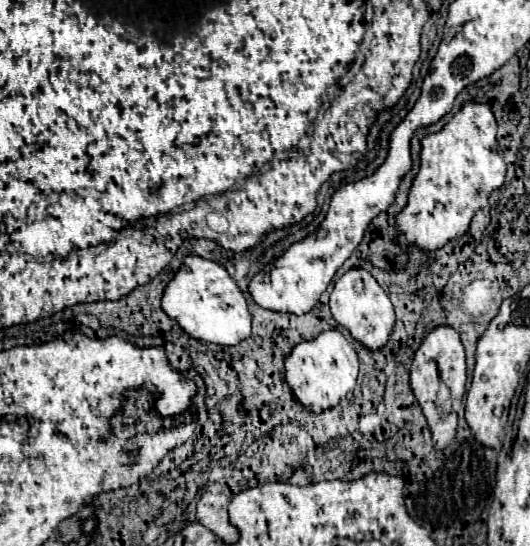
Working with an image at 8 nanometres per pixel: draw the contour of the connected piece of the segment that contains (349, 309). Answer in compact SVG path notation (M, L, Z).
M350 269L336 281L330 293L330 311L332 317L370 351L380 351L388 343L392 327L396 323L396 313L388 295L366 269Z

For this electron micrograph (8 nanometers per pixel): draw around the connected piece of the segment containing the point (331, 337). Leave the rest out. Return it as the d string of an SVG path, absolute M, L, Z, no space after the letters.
M330 329L322 331L312 341L300 341L290 351L290 355L286 355L284 369L286 369L286 383L292 389L294 401L298 401L310 413L318 415L326 409L336 407L340 399L354 389L360 361L352 343L340 331Z

